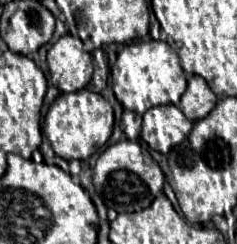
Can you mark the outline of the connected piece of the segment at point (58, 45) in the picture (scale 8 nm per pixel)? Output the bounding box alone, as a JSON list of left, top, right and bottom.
[48,35,92,91]

